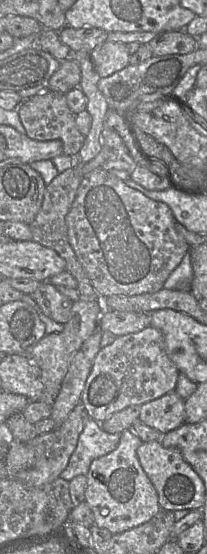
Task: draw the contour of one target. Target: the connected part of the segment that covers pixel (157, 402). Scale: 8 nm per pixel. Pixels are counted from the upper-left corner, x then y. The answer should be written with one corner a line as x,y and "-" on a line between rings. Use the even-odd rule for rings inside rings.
175,391
141,405
139,421
166,434
185,423
185,399

